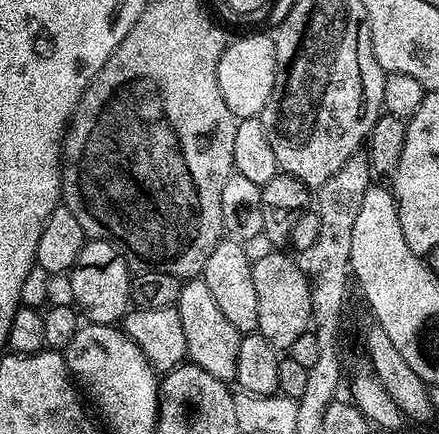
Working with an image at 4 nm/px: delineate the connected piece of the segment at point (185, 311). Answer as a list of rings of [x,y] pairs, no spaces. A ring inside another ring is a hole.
[[[193,278],[183,281],[180,286],[180,297],[174,306],[178,310],[178,318],[182,318],[182,330],[186,333],[188,360],[202,366],[206,374],[214,374],[214,378],[225,382],[235,381],[238,370],[238,346],[242,334],[222,315],[222,309],[210,295],[204,279]]]

